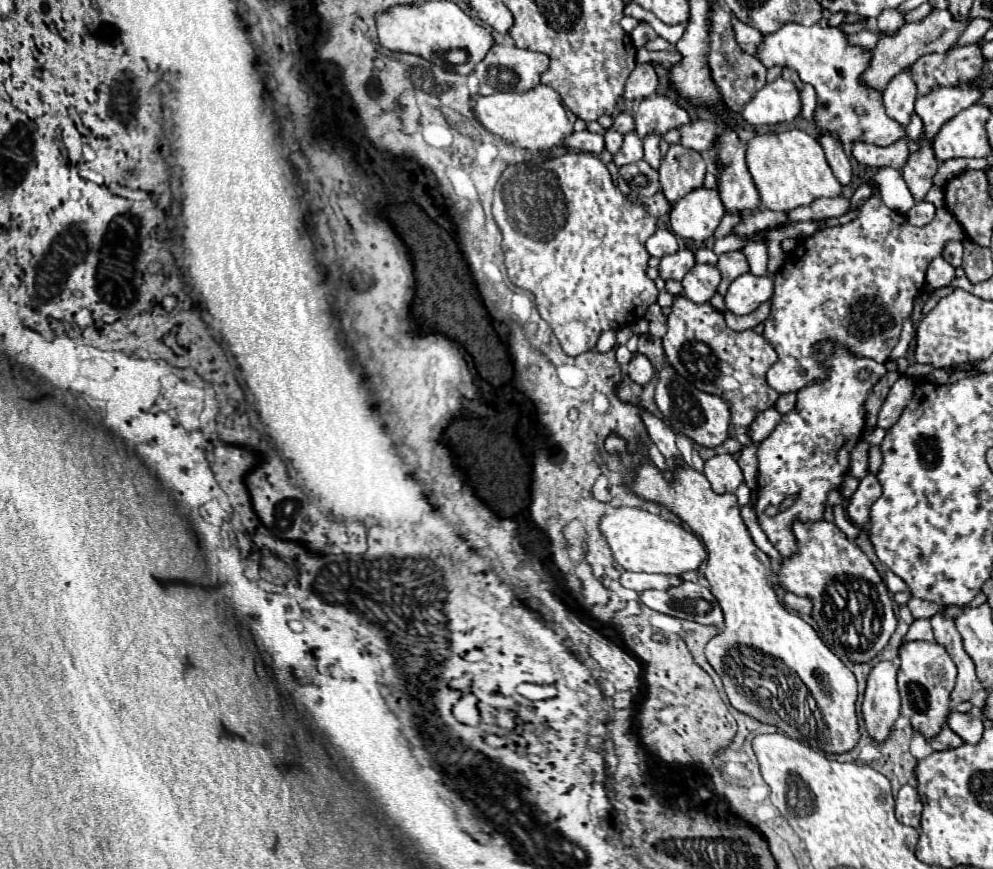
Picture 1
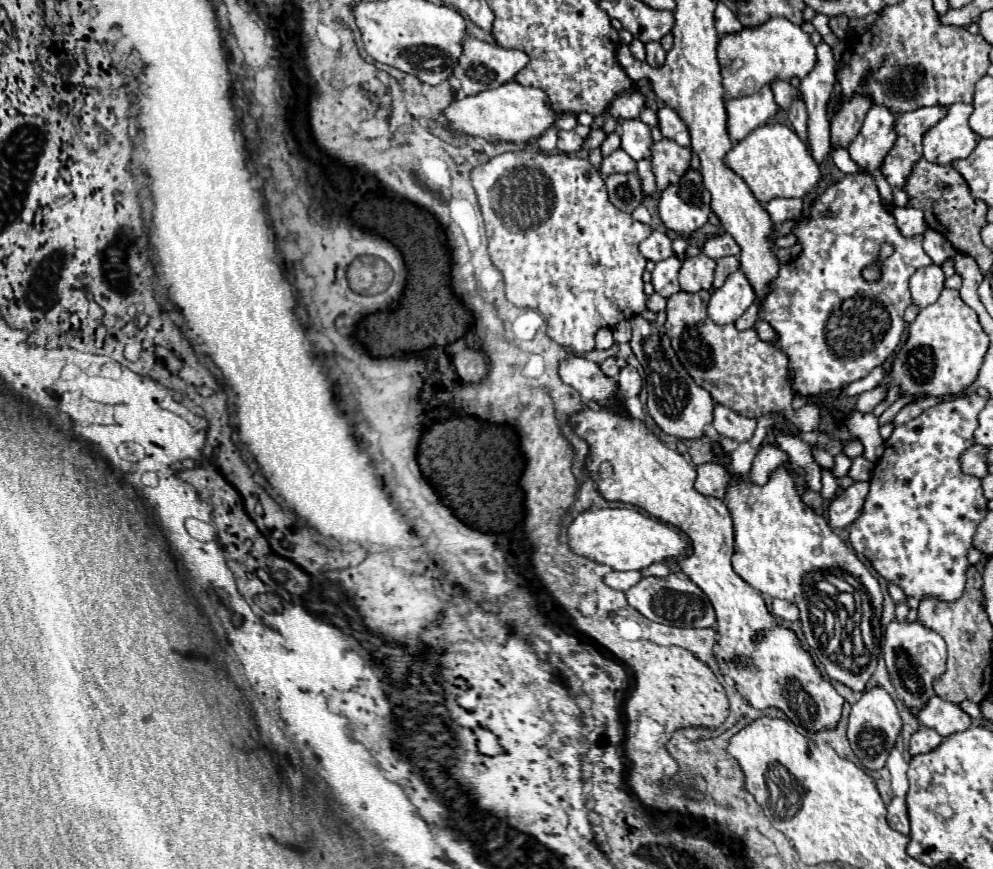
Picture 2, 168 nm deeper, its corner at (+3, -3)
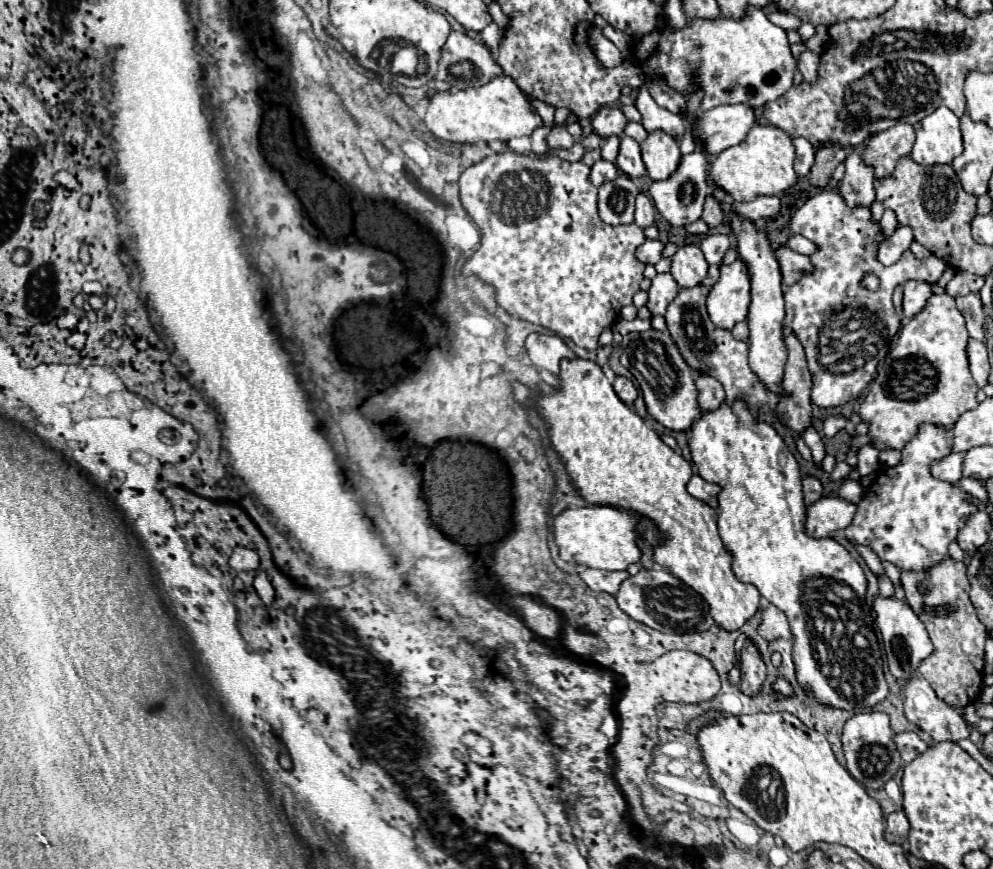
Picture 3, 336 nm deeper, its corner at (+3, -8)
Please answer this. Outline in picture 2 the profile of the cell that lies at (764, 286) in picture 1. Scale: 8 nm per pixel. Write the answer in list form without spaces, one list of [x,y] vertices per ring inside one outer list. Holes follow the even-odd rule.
[[[736,270],[726,278],[722,288],[714,290],[714,294],[708,302],[708,316],[720,326],[732,324],[754,302],[756,302],[756,294],[754,294],[750,282],[746,280],[742,270]]]

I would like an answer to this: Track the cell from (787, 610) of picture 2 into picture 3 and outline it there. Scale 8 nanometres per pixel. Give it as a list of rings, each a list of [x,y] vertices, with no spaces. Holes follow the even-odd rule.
[[[768,605],[762,611],[762,623],[760,623],[758,631],[768,641],[778,639],[778,637],[784,637],[784,639],[792,637],[792,631],[788,627],[788,617],[778,607],[774,607],[774,605]]]

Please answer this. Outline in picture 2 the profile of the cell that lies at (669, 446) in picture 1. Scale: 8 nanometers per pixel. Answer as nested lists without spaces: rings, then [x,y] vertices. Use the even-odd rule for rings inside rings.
[[[568,356],[558,364],[560,380],[580,392],[588,406],[612,406],[614,404],[614,380],[600,374],[598,364],[582,358]]]

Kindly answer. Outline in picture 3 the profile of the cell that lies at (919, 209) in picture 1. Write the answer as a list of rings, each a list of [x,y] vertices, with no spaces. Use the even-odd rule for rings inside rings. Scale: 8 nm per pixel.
[[[898,227],[878,249],[878,259],[882,265],[892,265],[896,263],[902,253],[912,245],[912,229],[910,227]]]

